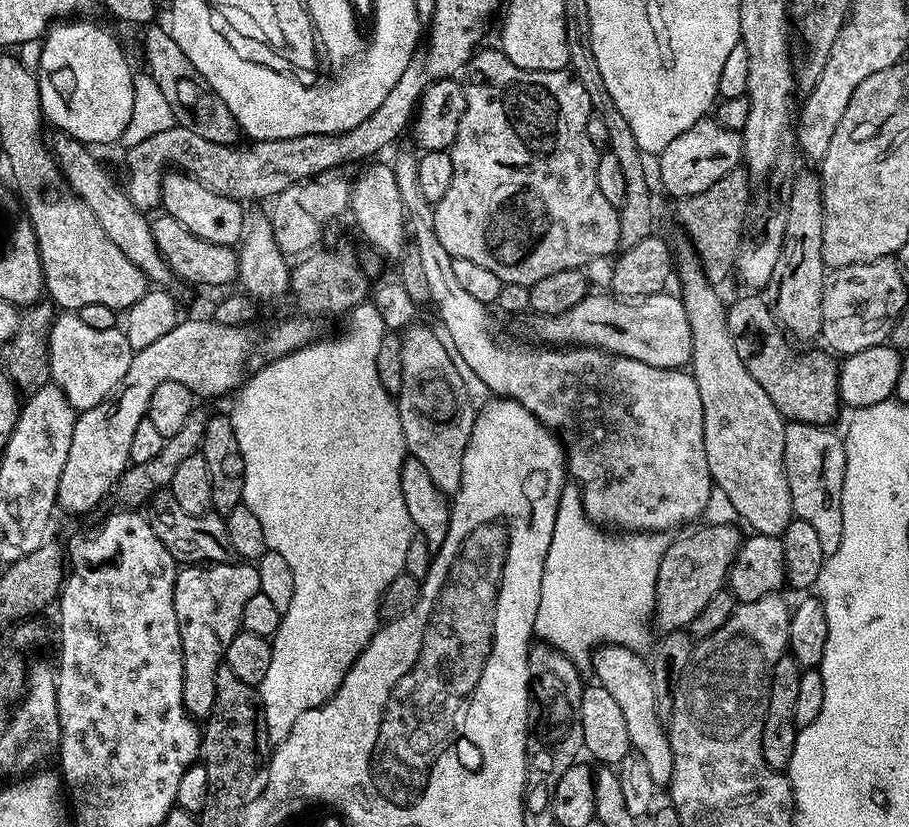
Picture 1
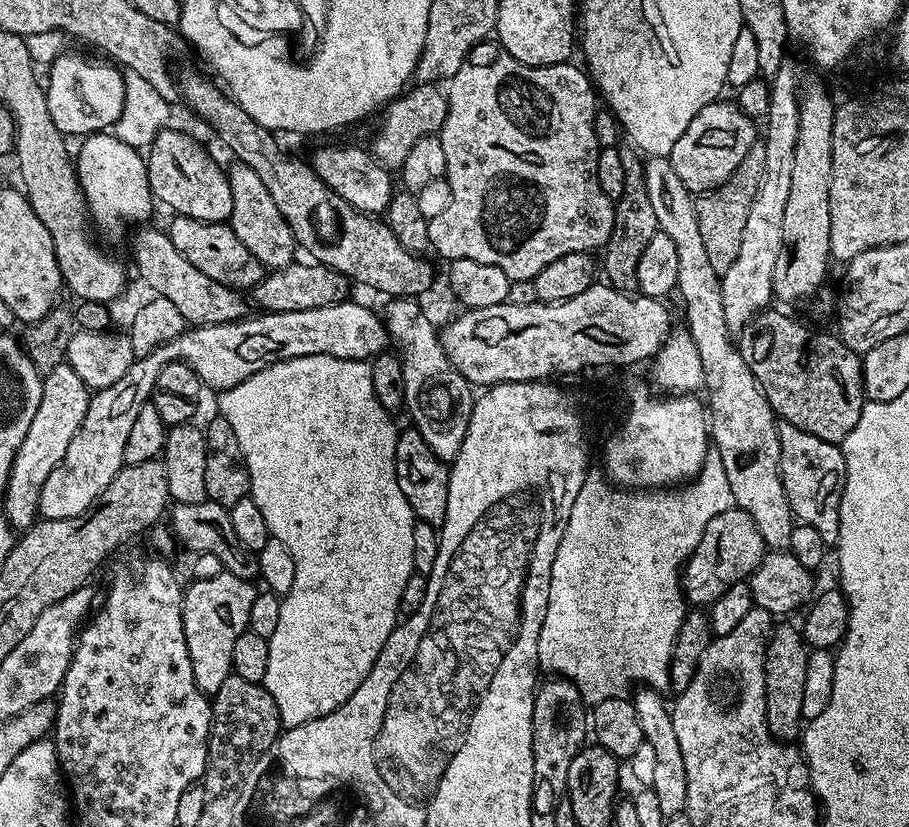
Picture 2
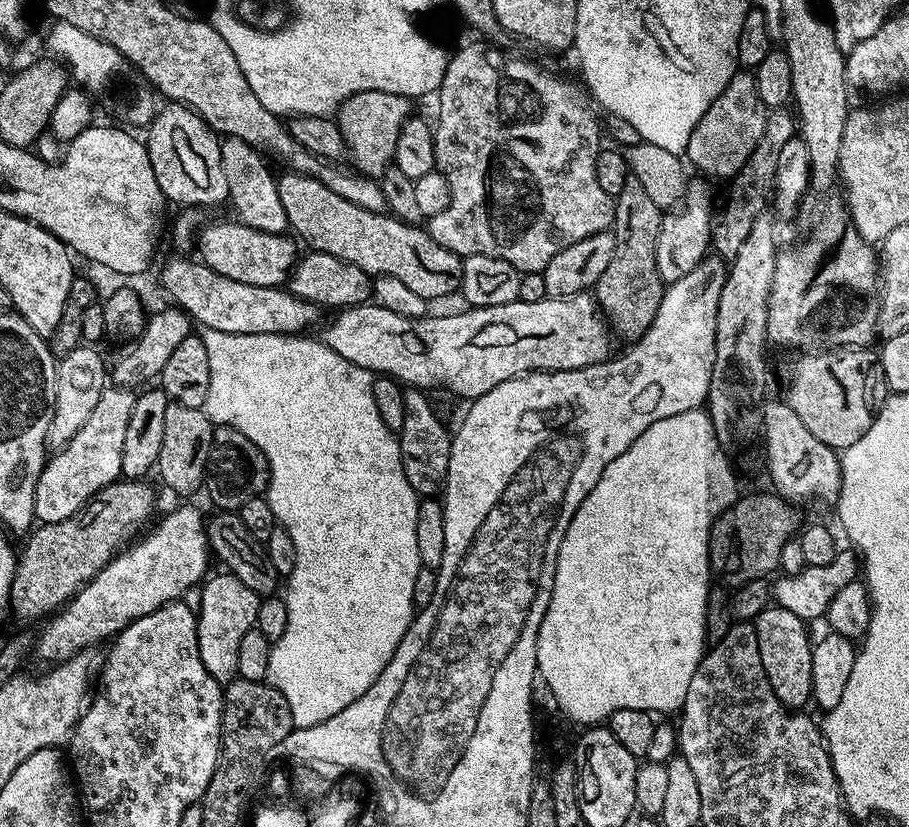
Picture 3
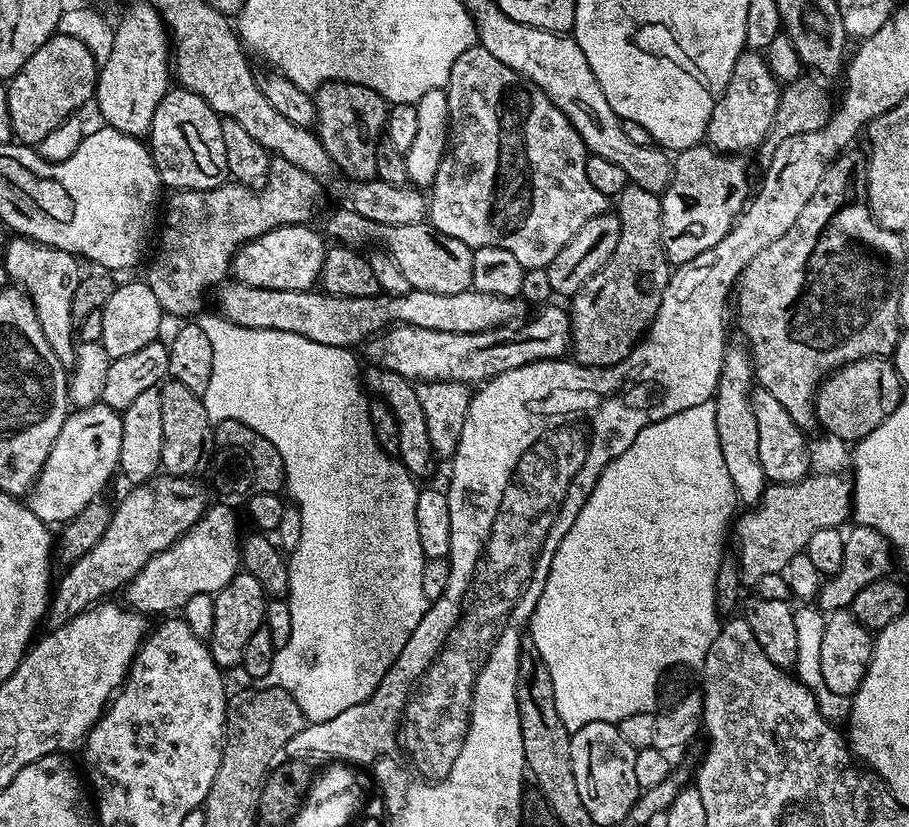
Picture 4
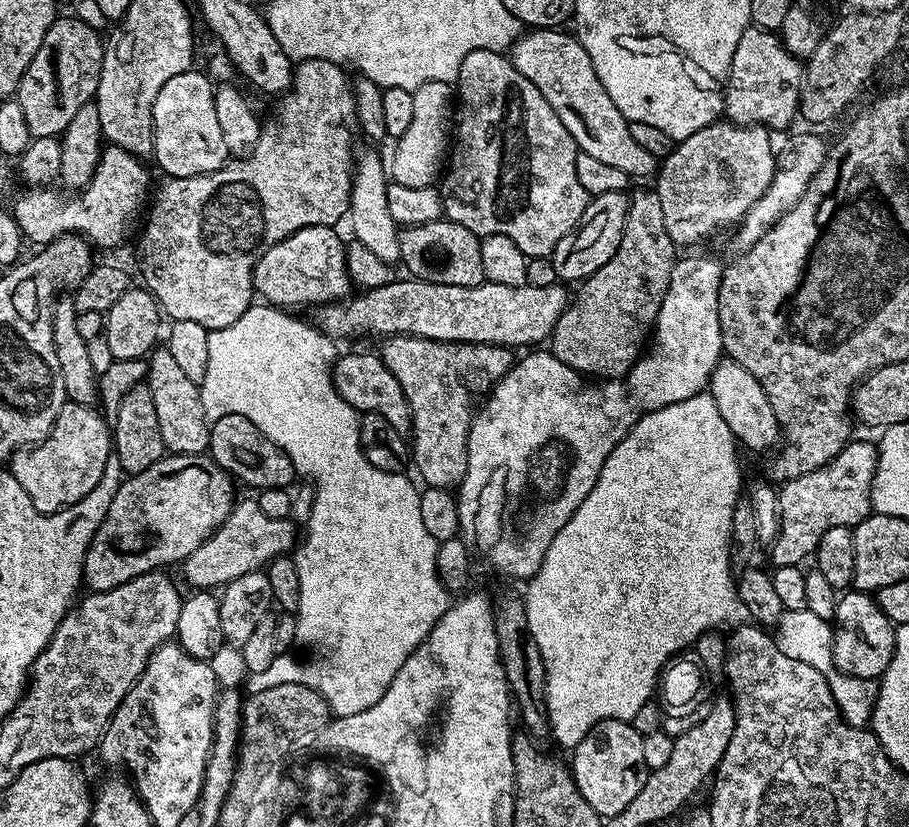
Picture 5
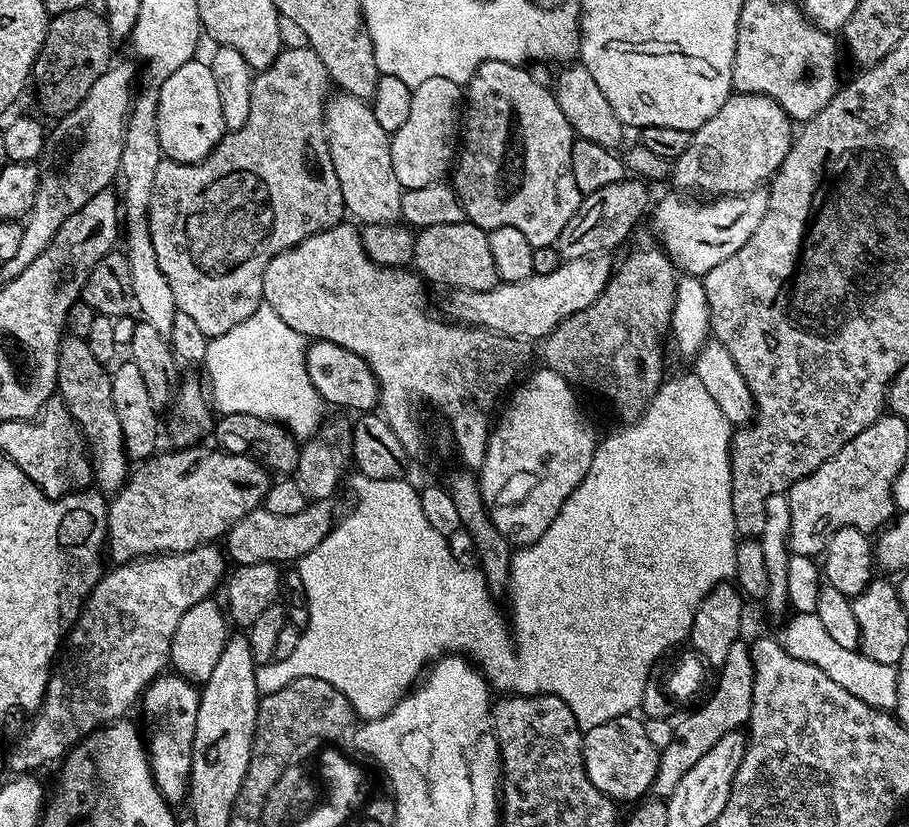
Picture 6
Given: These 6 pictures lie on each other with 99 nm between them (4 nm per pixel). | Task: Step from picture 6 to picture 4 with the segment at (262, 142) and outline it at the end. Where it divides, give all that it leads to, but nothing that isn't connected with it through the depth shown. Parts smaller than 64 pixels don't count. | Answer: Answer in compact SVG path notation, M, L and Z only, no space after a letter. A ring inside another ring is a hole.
M332 80L316 89L315 133L320 137L326 154L336 163L337 169L349 176L348 180L375 180L375 152L386 132L388 122L388 101L377 92L361 84L351 84L341 80ZM279 158L273 159L268 168L266 179L263 181L260 193L256 193L255 187L241 184L237 182L225 182L217 186L217 188L211 188L210 190L176 190L171 193L172 201L167 201L166 207L162 212L162 227L158 232L158 240L160 236L160 249L156 252L156 257L152 260L152 265L148 268L148 275L146 275L146 281L149 288L154 292L158 302L161 304L163 311L170 317L172 316L184 316L180 318L192 318L201 311L200 308L204 304L204 291L215 289L217 286L225 283L229 279L230 269L232 267L232 259L236 256L236 251L242 247L243 244L249 244L254 238L258 238L262 234L266 234L270 230L275 228L281 228L283 224L308 224L311 221L312 211L316 208L316 203L320 200L320 188L322 188L321 181L315 180L310 174L306 174L306 170L298 170L298 166L294 166L294 162L288 162Z

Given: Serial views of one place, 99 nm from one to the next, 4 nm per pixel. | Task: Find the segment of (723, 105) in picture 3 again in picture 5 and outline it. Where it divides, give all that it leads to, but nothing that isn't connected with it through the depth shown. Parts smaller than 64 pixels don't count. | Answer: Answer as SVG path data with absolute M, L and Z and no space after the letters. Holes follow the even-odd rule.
M750 26L738 38L734 58L730 62L726 91L724 93L723 115L734 124L758 124L769 130L784 128L798 116L800 90L804 86L805 65L784 48L784 41L775 31Z

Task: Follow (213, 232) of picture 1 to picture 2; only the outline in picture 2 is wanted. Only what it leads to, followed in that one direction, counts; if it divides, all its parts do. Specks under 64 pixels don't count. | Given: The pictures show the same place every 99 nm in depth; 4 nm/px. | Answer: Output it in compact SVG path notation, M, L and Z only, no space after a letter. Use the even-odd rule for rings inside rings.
M173 126L163 129L146 152L148 181L153 197L177 216L202 222L223 224L231 214L231 190L227 171L212 161L212 156L192 136Z

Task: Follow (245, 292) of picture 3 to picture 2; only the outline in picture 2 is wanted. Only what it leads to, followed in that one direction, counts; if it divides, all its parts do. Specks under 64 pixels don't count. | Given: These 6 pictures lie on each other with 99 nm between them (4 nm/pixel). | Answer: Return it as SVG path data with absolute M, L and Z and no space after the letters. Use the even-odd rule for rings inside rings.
M144 226L132 240L132 260L136 263L136 272L141 281L155 290L158 296L173 302L176 309L182 314L185 323L193 327L202 325L220 325L222 322L230 322L243 319L247 315L247 299L240 296L241 293L234 288L222 286L222 282L214 282L214 278L206 278L202 270L194 265L174 247L170 242L167 231Z

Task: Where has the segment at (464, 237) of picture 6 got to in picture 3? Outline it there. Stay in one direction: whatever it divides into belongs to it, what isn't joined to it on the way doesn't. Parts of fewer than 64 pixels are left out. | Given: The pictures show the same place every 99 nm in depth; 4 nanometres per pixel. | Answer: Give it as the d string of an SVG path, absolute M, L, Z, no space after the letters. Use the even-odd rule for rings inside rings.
M284 170L284 173L279 173L276 184L282 208L286 212L289 229L301 241L304 239L311 251L334 254L334 258L342 258L344 262L358 266L371 276L392 276L415 292L416 296L429 302L435 302L436 299L452 292L454 294L459 289L463 259L436 243L427 229L419 225L407 224L391 214L360 208L348 202L346 198L342 198L341 195L334 194L330 186L318 182L312 176L303 176L300 172Z

